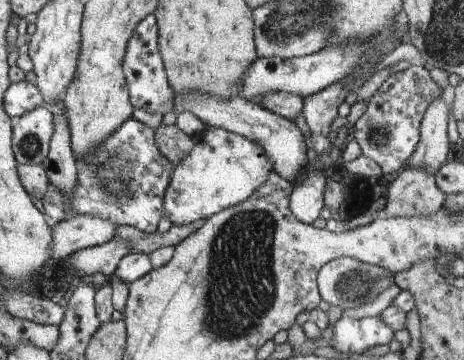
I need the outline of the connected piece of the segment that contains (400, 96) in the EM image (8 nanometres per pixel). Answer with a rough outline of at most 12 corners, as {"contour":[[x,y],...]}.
{"contour":[[427,66],[392,73],[351,128],[384,175],[408,164],[444,90]]}

